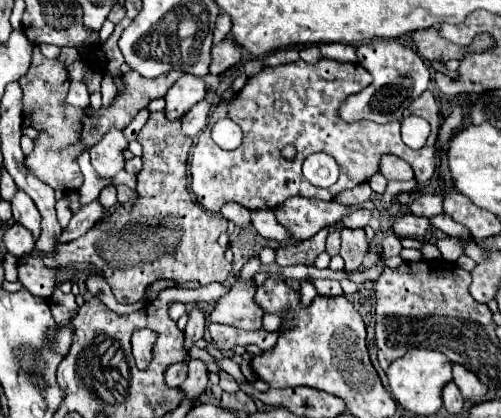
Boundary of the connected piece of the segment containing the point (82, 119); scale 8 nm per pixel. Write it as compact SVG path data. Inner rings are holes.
M34 46L34 54L32 54L32 66L28 70L28 74L20 80L22 92L24 92L24 110L22 116L28 116L32 120L32 128L38 130L38 138L36 138L36 146L32 150L32 154L26 156L26 166L48 186L52 186L54 190L60 188L60 192L70 192L70 190L78 190L84 182L82 172L78 168L78 156L88 150L90 146L94 146L102 134L108 132L108 128L112 126L120 126L126 128L132 118L144 108L148 106L150 100L160 98L168 92L168 88L180 78L182 74L172 70L168 74L162 74L160 78L140 78L136 72L126 72L122 76L124 82L124 90L116 94L116 98L112 100L110 106L102 106L98 112L92 110L92 106L88 108L74 108L74 106L64 106L64 98L68 94L70 88L70 74L64 62L60 60L48 60L38 46Z

